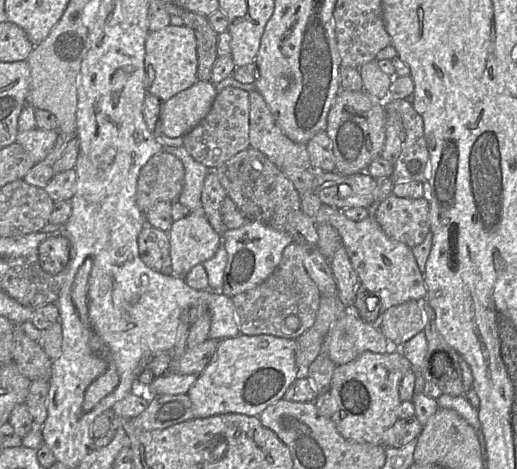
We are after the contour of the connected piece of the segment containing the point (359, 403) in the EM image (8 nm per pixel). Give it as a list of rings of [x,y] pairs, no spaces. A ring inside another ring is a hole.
[[[399,350],[385,354],[365,351],[353,361],[336,366],[330,392],[336,401],[332,419],[339,433],[350,441],[382,445],[384,432],[399,419],[400,382],[412,369],[410,361]]]

